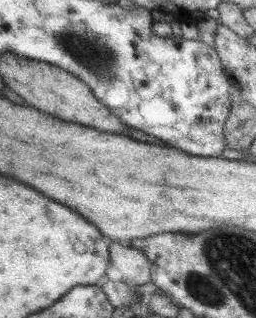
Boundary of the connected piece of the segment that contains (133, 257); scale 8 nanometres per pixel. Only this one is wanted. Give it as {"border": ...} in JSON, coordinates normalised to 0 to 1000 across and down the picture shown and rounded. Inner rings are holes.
{"border":[[[453,764],[418,777],[426,827],[469,862],[469,877],[504,899],[563,896],[590,884],[586,827],[555,789],[512,783]]]}

